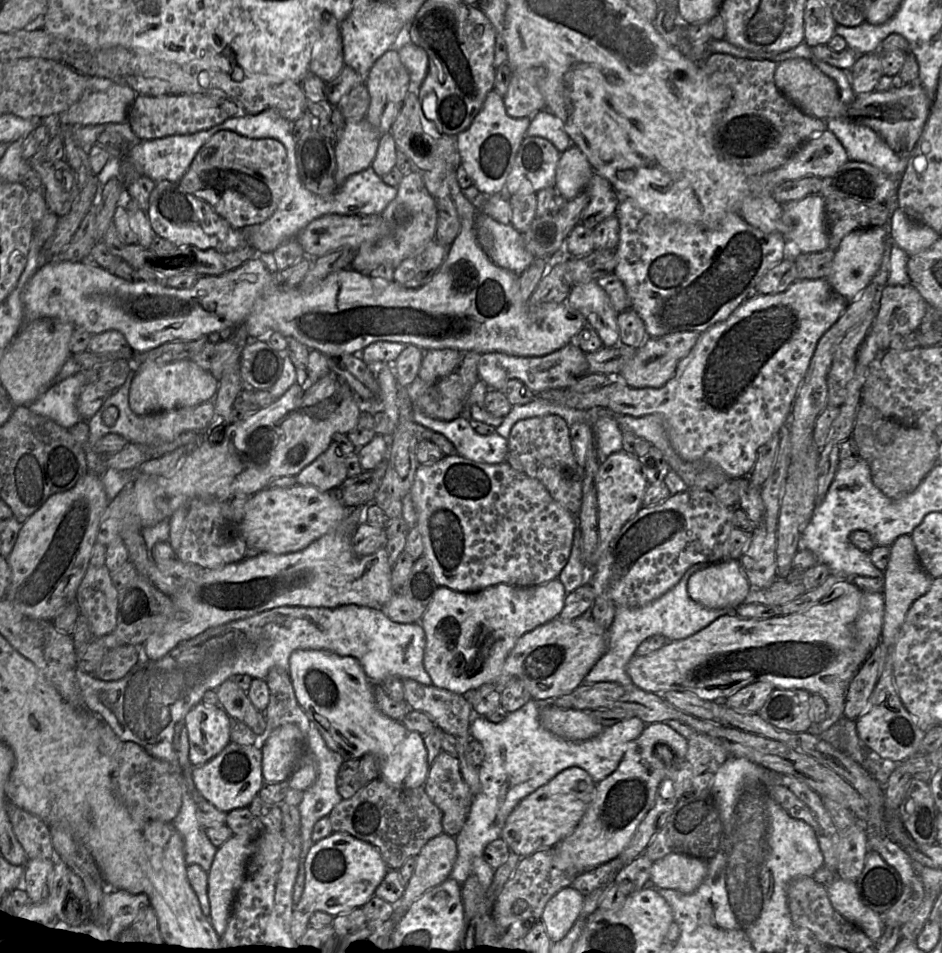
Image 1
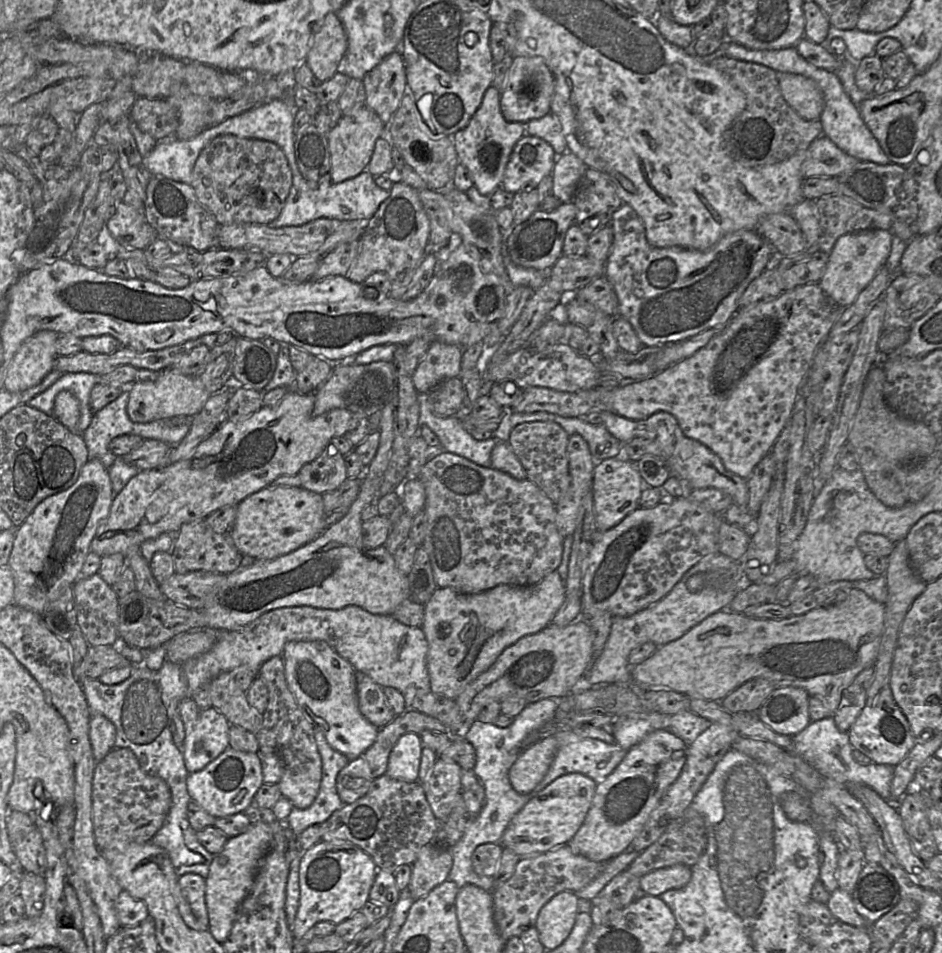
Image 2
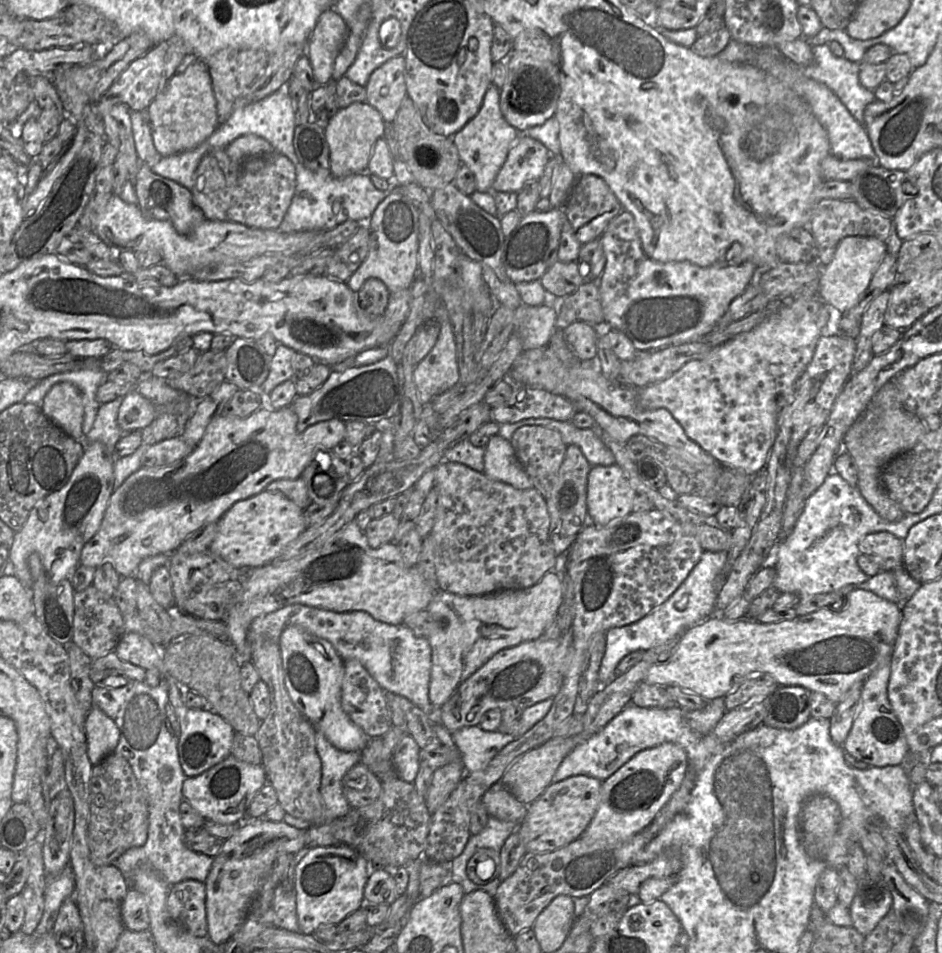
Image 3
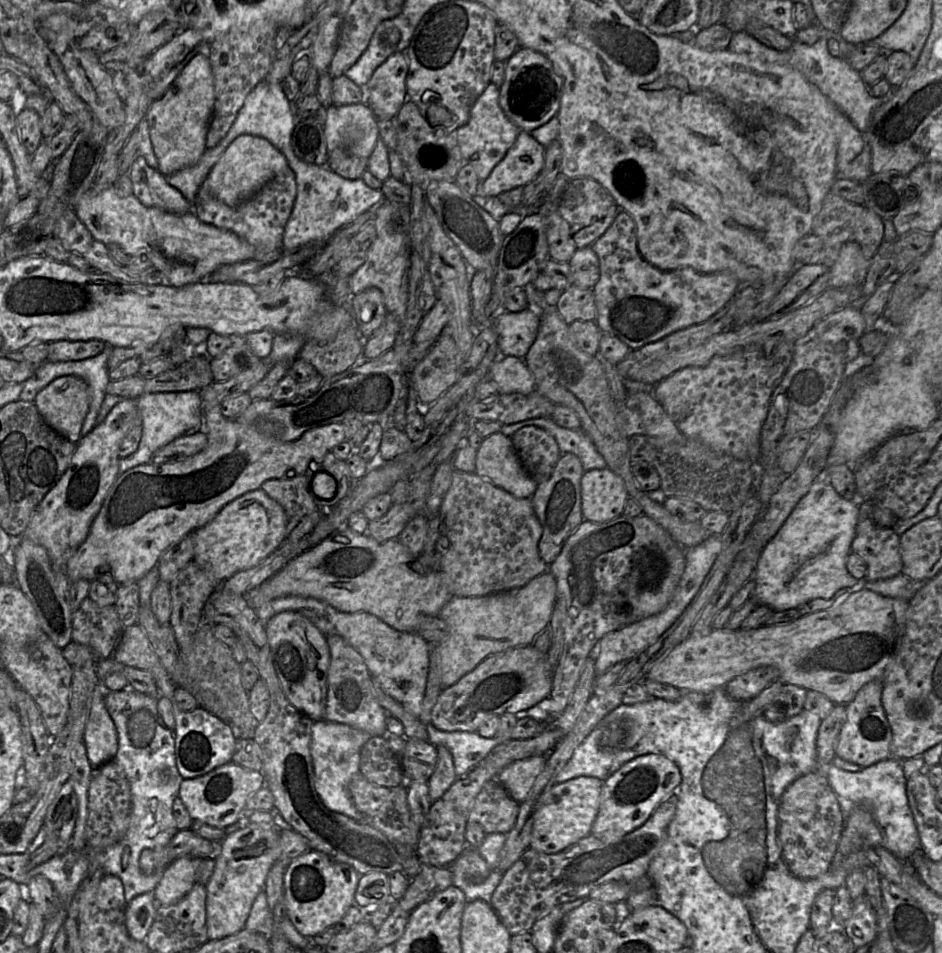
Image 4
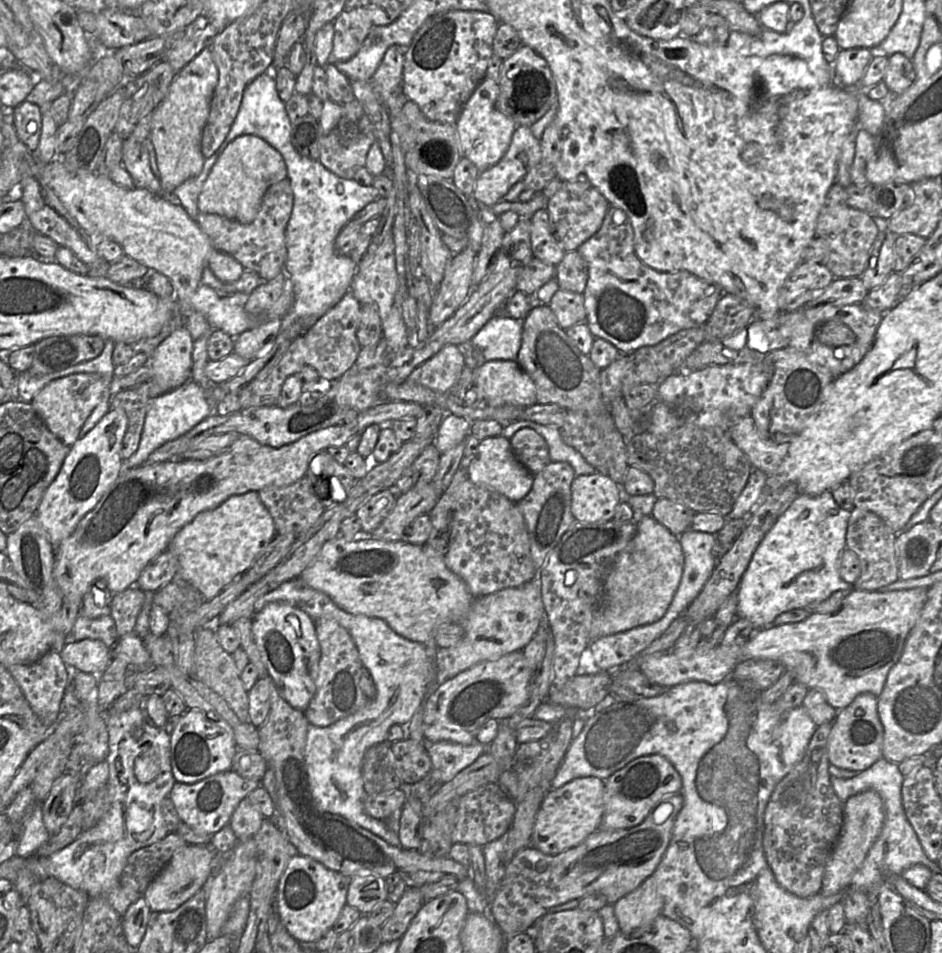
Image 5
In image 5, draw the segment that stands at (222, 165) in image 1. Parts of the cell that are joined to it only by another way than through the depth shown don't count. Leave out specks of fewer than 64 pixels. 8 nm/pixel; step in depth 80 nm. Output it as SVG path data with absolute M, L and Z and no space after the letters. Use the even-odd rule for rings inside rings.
M289 178L271 185L265 192L260 208L255 218L248 224L240 223L236 220L226 218L218 214L199 212L196 223L200 229L208 236L213 248L226 253L235 258L245 270L255 271L264 281L274 279L284 268L286 257L285 233L287 223L293 209L294 195Z

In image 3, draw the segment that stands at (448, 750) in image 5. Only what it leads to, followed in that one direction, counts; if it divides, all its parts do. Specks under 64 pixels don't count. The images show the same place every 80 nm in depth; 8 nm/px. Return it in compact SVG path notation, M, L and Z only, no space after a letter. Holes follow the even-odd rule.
M480 726L451 732L465 773L484 770L497 753L517 737L499 731L484 731Z

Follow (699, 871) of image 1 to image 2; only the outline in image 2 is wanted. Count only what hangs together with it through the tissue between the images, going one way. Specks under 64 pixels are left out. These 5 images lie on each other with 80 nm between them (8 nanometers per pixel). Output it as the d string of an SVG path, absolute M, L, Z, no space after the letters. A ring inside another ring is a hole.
M677 864L649 872L640 879L640 889L647 895L659 897L662 893L685 887L691 879L691 868Z

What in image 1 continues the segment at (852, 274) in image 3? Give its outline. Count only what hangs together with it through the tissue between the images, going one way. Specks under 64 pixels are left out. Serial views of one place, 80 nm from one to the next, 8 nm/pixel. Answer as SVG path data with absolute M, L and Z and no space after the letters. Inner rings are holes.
M886 226L856 230L844 237L835 250L833 265L827 280L848 301L853 301L870 284L879 271L889 236Z

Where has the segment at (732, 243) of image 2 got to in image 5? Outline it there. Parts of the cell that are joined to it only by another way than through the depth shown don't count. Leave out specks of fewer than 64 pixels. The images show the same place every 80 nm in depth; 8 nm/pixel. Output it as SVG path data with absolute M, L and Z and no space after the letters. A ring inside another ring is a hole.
M609 207L600 229L577 251L588 266L588 281L583 294L585 322L595 338L612 343L620 354L656 345L681 330L703 326L723 296L722 290L716 284L700 279L690 272L659 272L645 265L634 250L631 221L626 213L617 207Z

